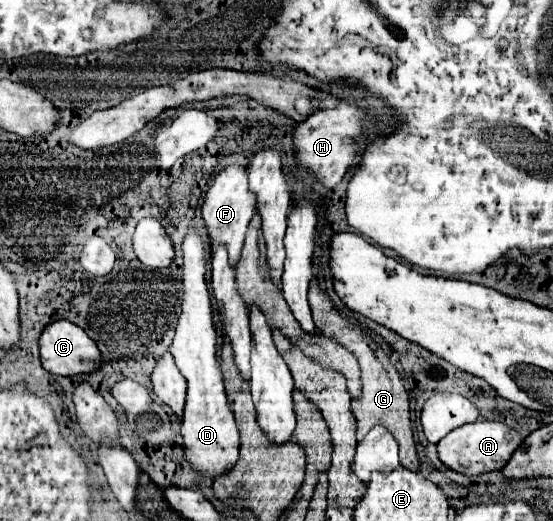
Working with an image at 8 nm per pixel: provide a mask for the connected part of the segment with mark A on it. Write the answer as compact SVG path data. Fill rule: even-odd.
M473 422L449 432L437 444L437 456L445 468L461 472L465 476L477 476L483 472L501 470L509 462L511 454L521 446L521 442L521 436L515 430L507 428L503 422Z

